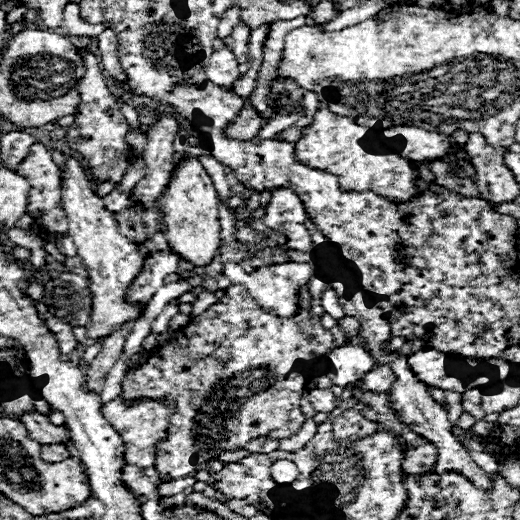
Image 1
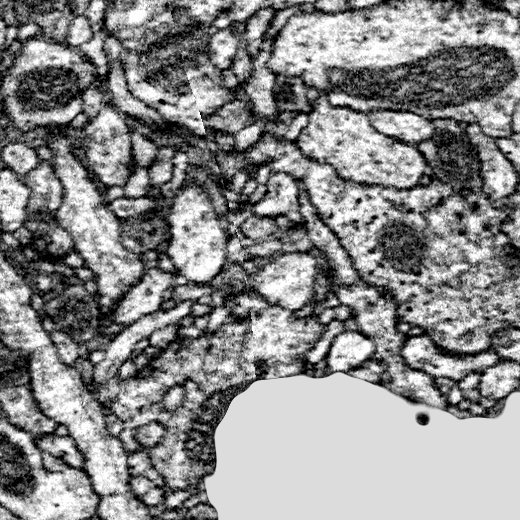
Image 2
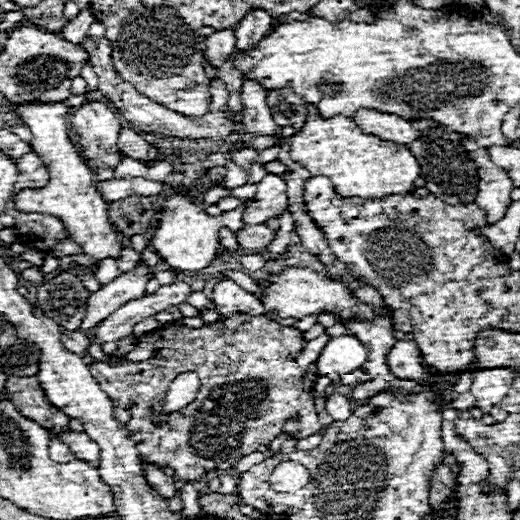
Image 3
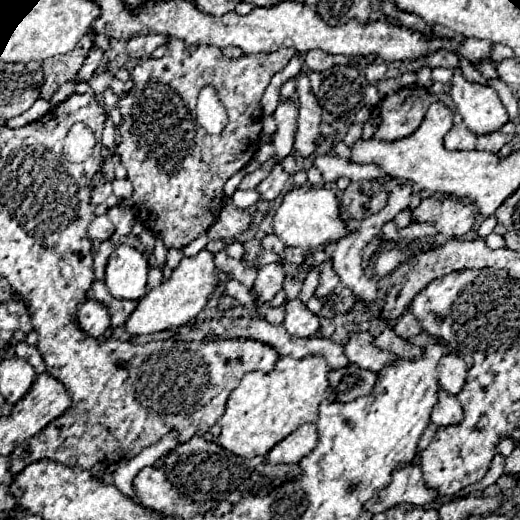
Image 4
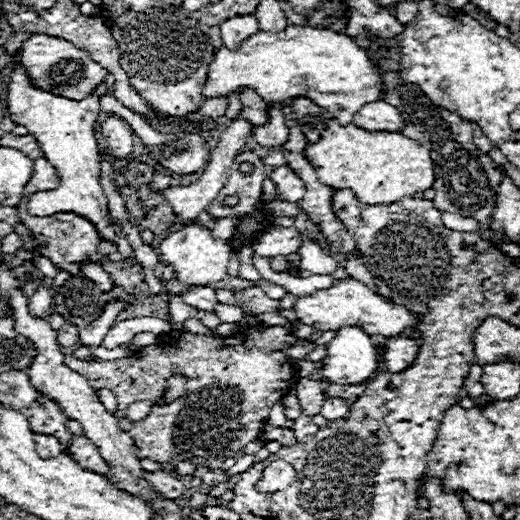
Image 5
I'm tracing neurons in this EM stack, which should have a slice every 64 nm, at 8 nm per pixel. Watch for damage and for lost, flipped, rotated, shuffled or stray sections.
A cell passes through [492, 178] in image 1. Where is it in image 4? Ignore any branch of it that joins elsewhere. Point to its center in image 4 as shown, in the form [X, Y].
[151, 489]

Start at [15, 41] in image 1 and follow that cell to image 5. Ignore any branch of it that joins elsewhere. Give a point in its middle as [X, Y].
[59, 67]

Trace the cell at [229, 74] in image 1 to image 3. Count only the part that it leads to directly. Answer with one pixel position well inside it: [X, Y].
[221, 44]

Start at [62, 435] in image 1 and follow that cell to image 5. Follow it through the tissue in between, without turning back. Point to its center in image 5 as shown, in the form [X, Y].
[86, 453]

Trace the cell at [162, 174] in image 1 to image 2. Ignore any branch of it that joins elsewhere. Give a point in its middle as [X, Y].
[161, 172]

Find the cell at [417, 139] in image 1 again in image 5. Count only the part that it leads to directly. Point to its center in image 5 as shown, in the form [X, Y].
[377, 116]

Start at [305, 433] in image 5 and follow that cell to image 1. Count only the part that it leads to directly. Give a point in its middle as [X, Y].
[235, 375]

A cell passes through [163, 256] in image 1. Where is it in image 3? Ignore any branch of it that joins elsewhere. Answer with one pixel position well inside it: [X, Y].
[129, 287]

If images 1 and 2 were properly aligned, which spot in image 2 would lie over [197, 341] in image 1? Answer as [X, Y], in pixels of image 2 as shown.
[199, 352]

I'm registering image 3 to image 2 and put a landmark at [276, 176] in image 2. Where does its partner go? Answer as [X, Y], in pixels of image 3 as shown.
[267, 184]

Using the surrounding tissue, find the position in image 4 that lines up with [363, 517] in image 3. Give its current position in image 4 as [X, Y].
[2, 180]

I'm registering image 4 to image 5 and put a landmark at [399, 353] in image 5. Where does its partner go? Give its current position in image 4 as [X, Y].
[102, 315]

